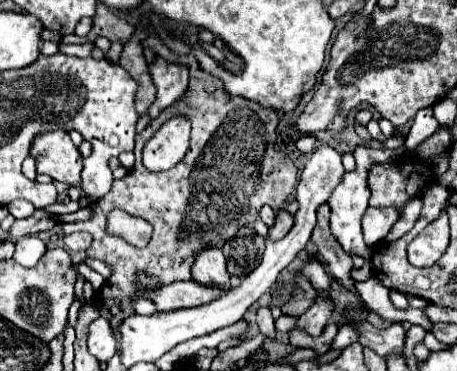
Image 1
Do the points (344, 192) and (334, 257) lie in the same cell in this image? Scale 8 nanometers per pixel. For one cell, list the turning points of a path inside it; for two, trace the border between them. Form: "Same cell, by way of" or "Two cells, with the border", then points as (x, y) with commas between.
Two cells, with the border (326, 204), (331, 210), (330, 230), (334, 233), (335, 239), (338, 239), (338, 242), (340, 242), (342, 248), (351, 255)

